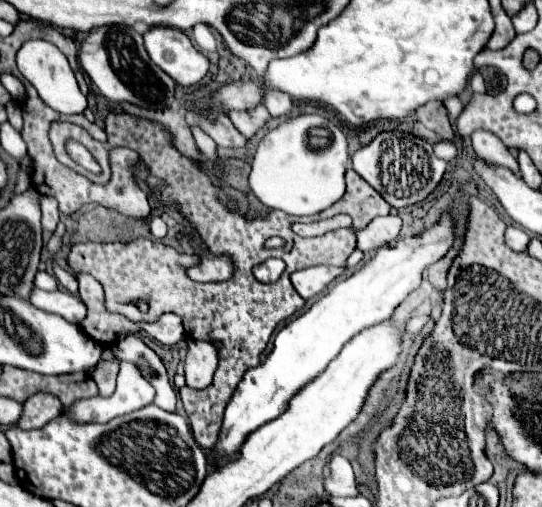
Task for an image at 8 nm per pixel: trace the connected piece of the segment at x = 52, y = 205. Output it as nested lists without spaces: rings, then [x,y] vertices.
[[[42,196],[40,198],[40,208],[42,212],[42,228],[44,230],[54,232],[60,220],[60,210],[58,210],[58,202],[54,198]]]

